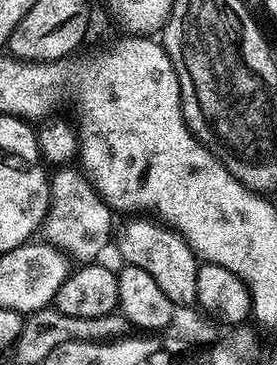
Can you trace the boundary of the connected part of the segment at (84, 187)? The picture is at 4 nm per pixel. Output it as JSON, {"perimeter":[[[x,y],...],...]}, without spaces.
{"perimeter":[[[63,168],[60,174],[52,173],[51,179],[51,207],[47,209],[45,223],[46,241],[59,247],[68,255],[85,262],[93,260],[111,238],[113,226],[111,217],[113,211],[106,200],[95,189],[94,183],[75,168]]]}

